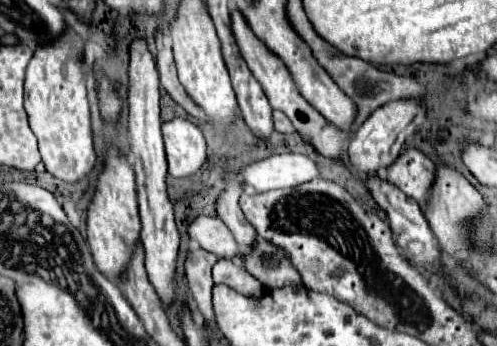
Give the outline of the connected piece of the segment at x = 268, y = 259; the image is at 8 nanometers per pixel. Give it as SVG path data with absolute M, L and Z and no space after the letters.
M259 239L257 247L245 257L245 269L257 277L263 287L285 287L289 283L301 283L299 273L291 267L285 253L271 243Z

